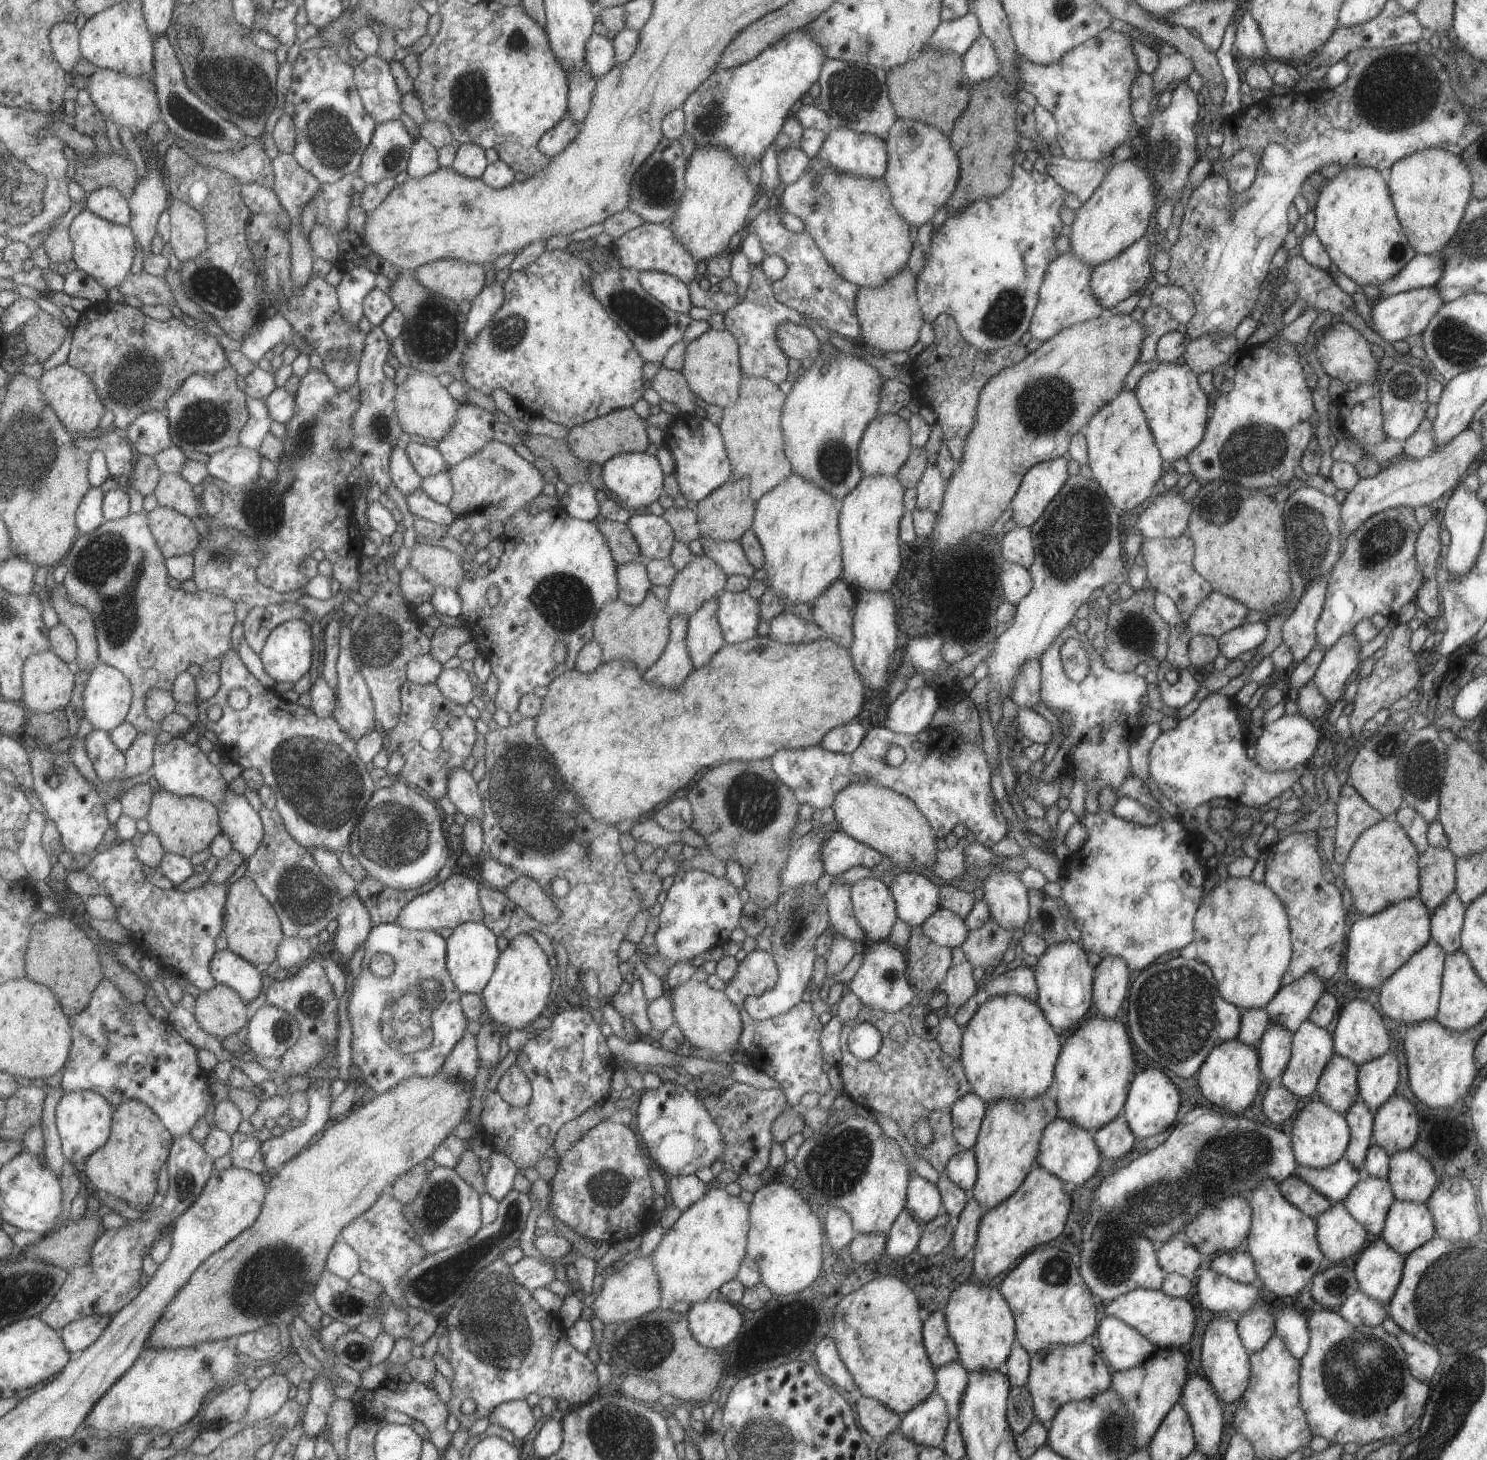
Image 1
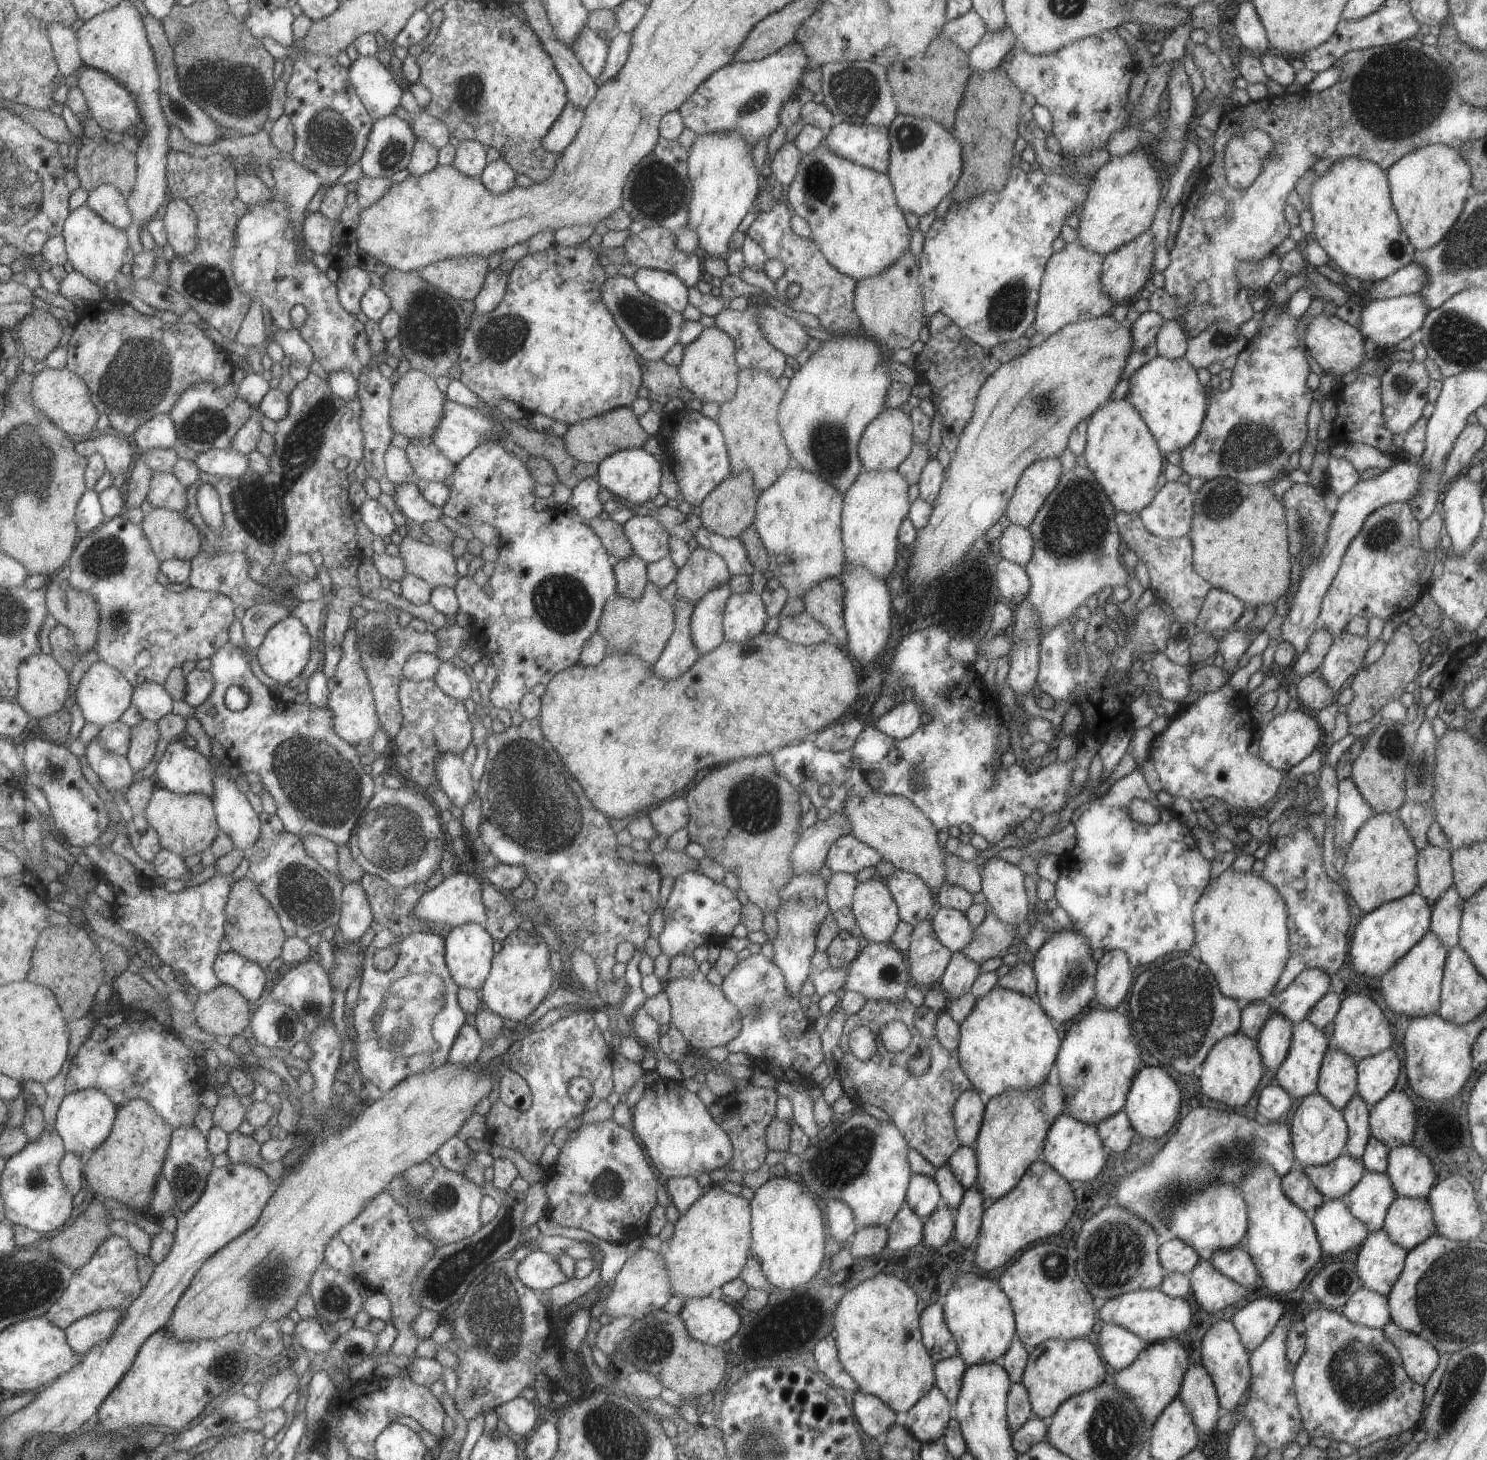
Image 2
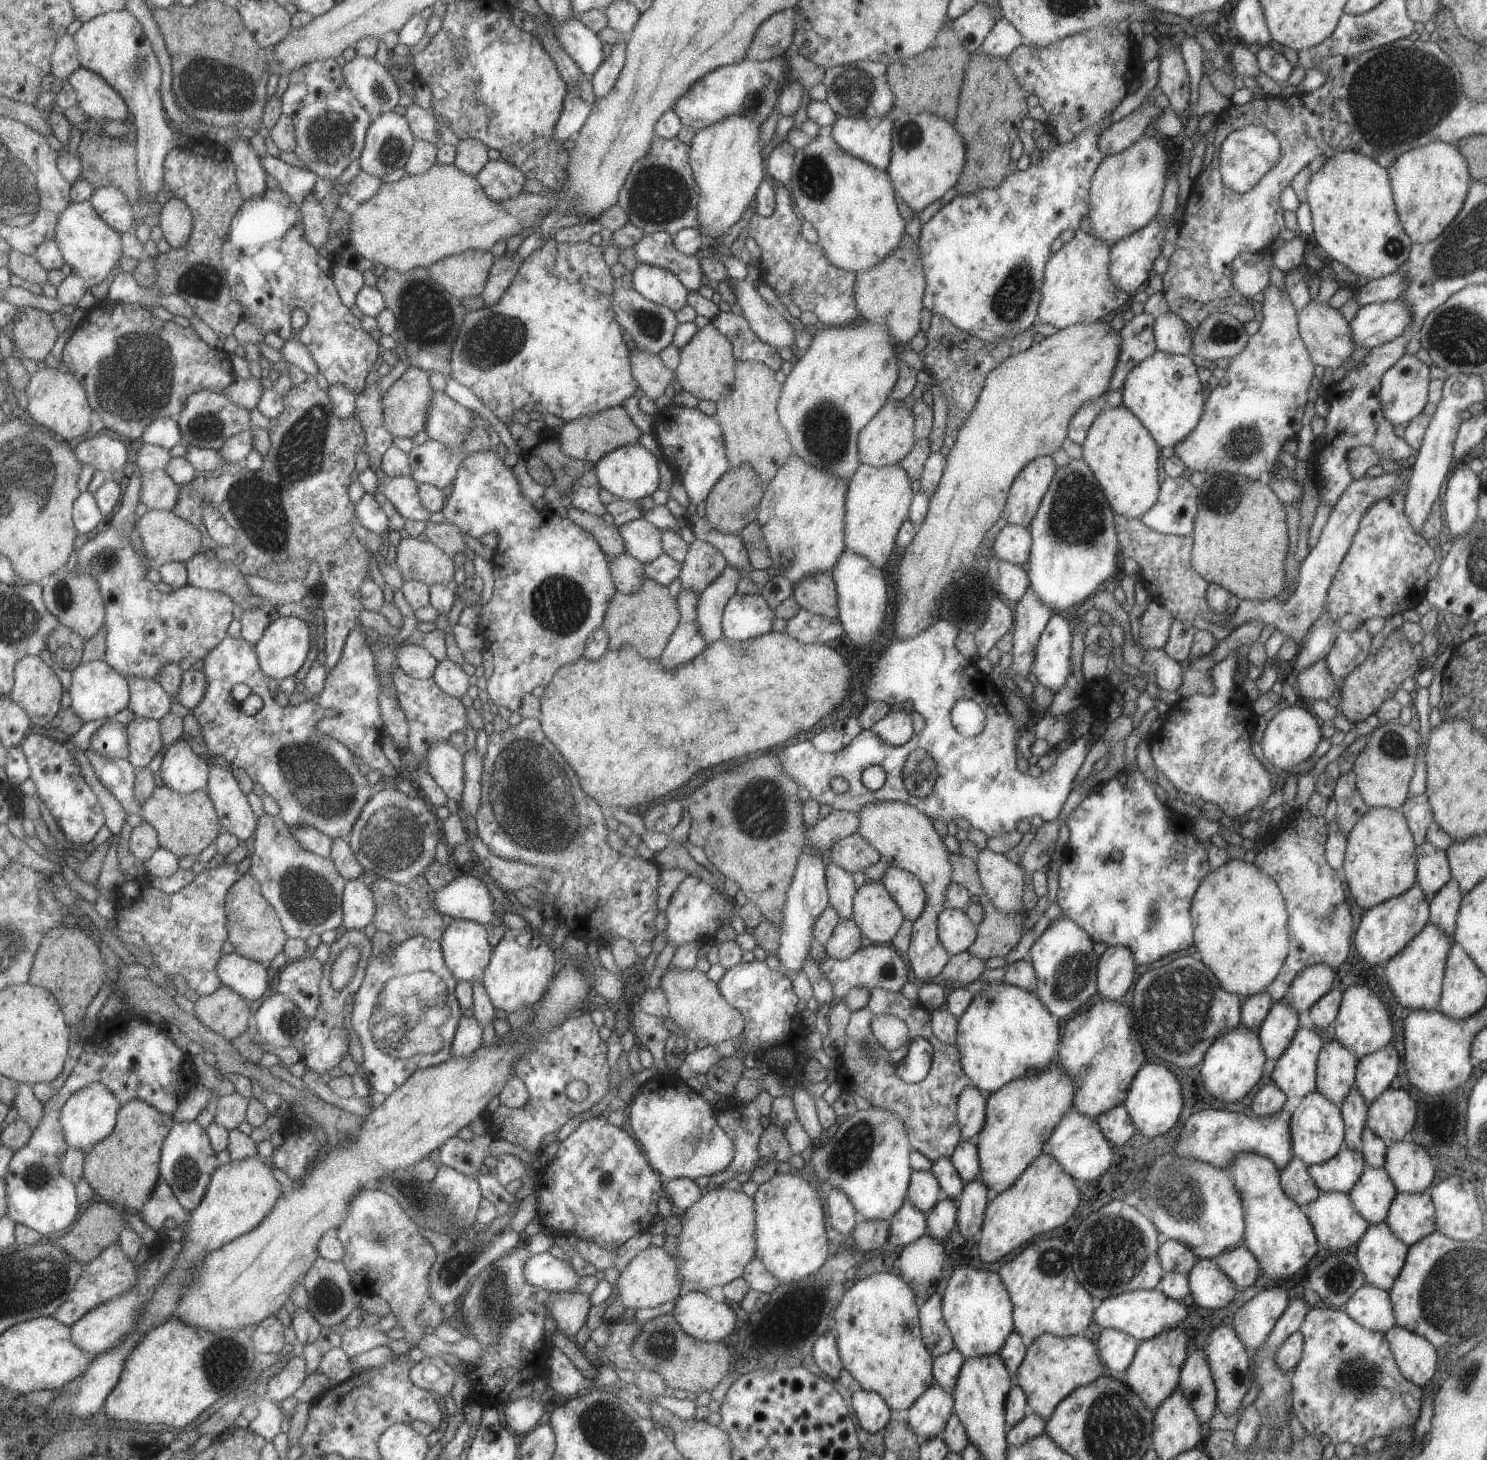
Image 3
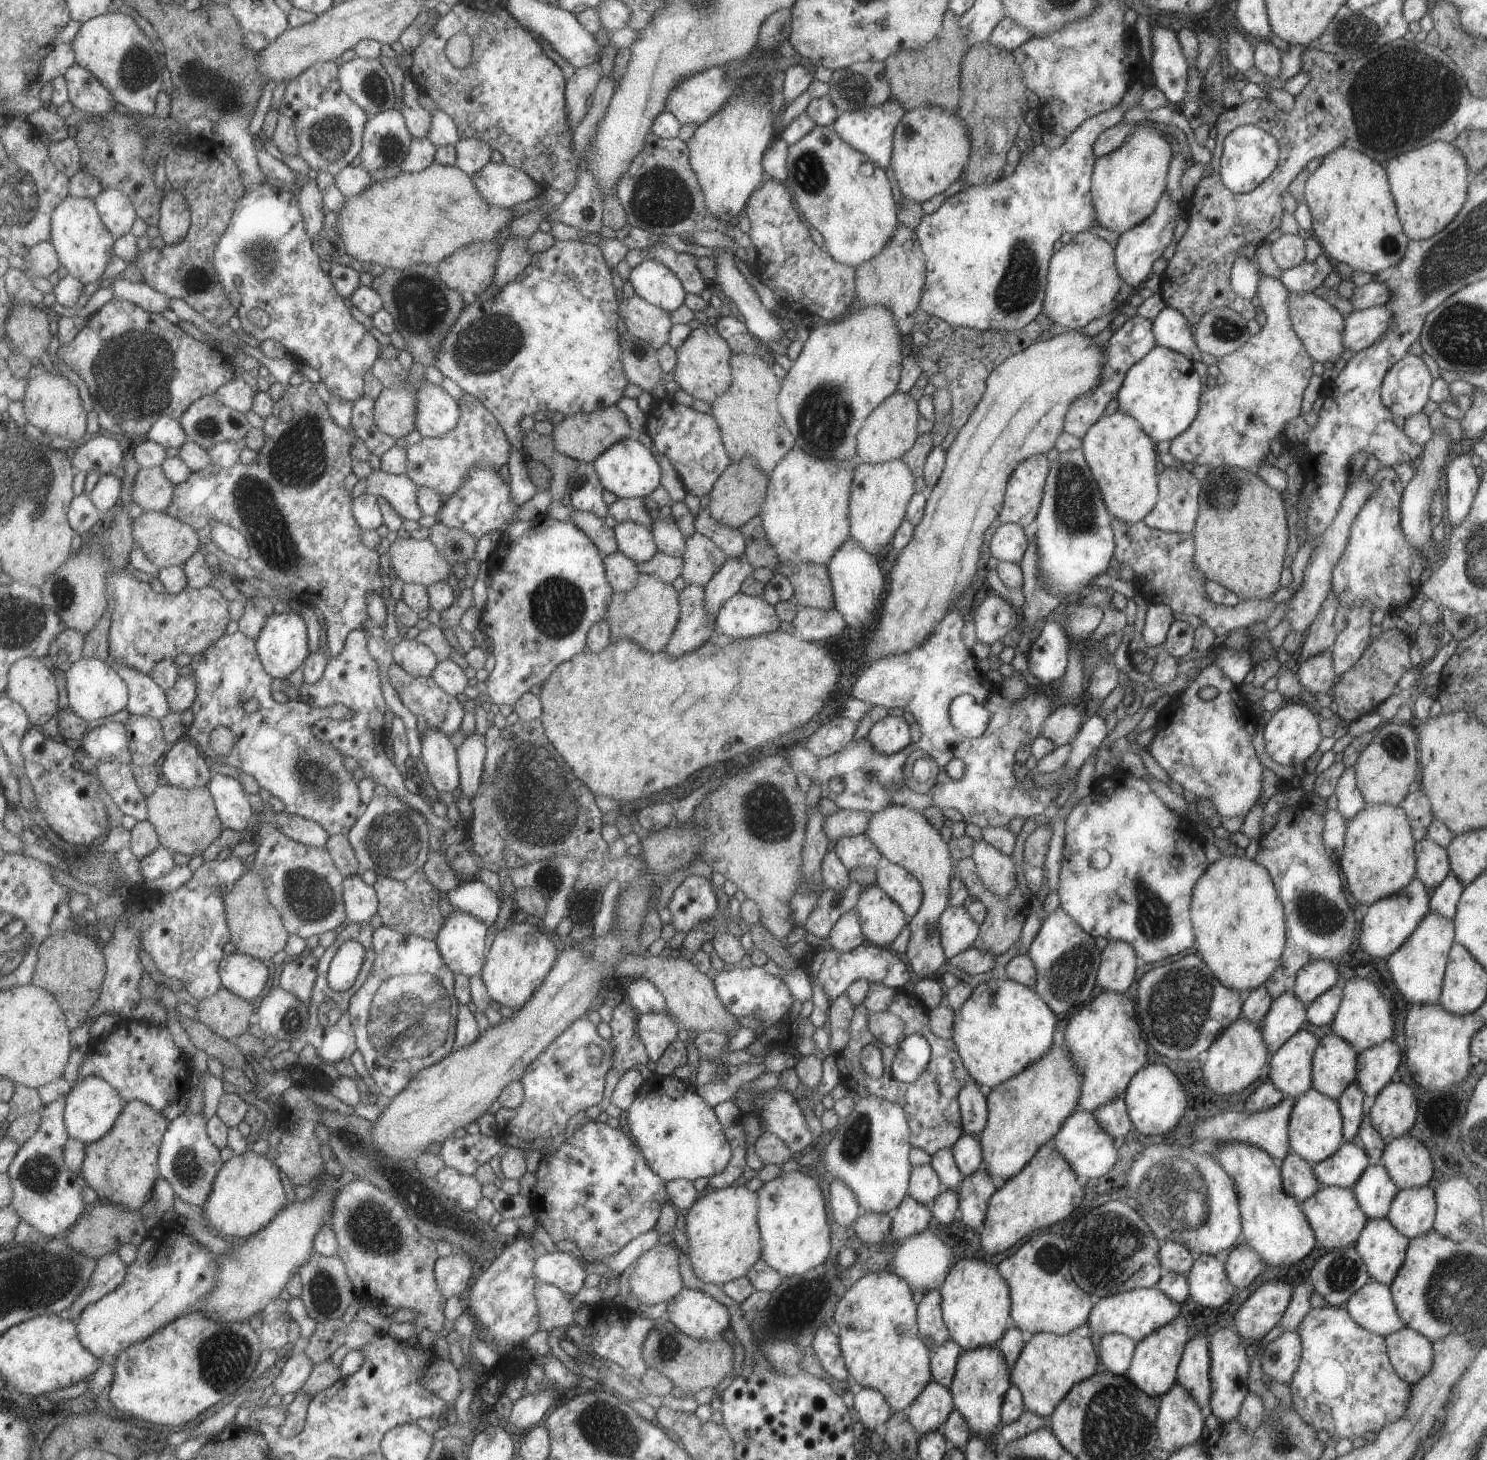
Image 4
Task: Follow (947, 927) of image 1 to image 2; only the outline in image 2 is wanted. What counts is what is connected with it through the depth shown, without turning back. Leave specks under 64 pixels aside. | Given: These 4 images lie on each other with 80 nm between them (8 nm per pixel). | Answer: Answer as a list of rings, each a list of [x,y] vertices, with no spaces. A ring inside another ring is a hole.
[[[936,907],[930,921],[937,940],[952,953],[969,944],[973,928],[960,910]]]

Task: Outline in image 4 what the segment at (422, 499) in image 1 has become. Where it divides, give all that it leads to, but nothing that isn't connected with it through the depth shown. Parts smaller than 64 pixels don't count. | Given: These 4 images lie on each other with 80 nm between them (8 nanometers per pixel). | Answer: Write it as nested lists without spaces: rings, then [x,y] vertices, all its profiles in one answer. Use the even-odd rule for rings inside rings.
[[[382,468],[373,471],[367,478],[357,484],[357,490],[379,497],[384,497],[408,520],[418,521],[423,516],[416,504],[416,484],[406,474],[393,475]]]

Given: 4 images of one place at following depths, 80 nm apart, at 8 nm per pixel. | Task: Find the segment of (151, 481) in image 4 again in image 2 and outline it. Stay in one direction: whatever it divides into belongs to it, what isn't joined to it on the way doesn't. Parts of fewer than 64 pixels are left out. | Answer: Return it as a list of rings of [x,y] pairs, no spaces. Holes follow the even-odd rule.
[[[153,471],[146,500],[153,507],[183,513],[188,507],[188,488],[171,472]]]

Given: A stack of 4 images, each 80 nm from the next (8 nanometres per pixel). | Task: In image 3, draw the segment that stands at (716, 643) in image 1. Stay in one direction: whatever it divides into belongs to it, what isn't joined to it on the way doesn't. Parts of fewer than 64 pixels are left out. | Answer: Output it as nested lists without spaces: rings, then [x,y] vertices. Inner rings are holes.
[[[727,565],[721,574],[698,594],[696,623],[706,644],[722,636],[722,610],[725,603],[736,593],[736,584],[747,572]]]

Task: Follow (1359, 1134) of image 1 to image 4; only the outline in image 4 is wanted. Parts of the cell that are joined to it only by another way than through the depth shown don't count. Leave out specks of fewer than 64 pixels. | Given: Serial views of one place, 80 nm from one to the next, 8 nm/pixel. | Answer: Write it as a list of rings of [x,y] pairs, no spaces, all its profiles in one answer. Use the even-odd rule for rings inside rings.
[[[1353,1082],[1341,1092],[1336,1099],[1342,1119],[1342,1138],[1345,1142],[1353,1142],[1360,1146],[1357,1139],[1357,1132],[1365,1110],[1362,1106],[1364,1095],[1361,1093],[1359,1086]]]

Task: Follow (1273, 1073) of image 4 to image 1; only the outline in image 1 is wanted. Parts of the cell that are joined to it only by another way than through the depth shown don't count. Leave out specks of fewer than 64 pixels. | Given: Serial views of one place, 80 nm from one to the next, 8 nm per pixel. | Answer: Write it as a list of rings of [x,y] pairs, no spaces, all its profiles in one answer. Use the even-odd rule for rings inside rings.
[[[1308,1018],[1292,1032],[1291,1054],[1278,1083],[1283,1085],[1298,1099],[1310,1096],[1315,1092],[1318,1078],[1333,1050],[1333,1037],[1325,1028],[1315,1026]]]

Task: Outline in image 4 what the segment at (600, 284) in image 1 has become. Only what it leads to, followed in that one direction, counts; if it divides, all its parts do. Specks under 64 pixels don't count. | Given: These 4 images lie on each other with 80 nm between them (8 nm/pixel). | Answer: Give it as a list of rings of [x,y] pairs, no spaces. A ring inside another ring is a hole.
[[[633,295],[630,298],[621,298],[621,301],[617,302],[617,314],[629,334],[647,342],[655,351],[667,344],[672,326],[669,312]]]

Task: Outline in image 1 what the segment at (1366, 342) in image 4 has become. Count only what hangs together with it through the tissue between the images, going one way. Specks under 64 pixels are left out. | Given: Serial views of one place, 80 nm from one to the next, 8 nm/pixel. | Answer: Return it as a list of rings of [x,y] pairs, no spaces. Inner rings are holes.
[[[1433,287],[1413,289],[1395,293],[1390,297],[1381,297],[1370,308],[1371,320],[1367,326],[1375,331],[1383,341],[1387,340],[1390,343],[1395,340],[1405,340],[1409,336],[1419,336],[1428,320],[1436,313],[1437,309],[1440,309],[1442,304],[1439,291]]]

